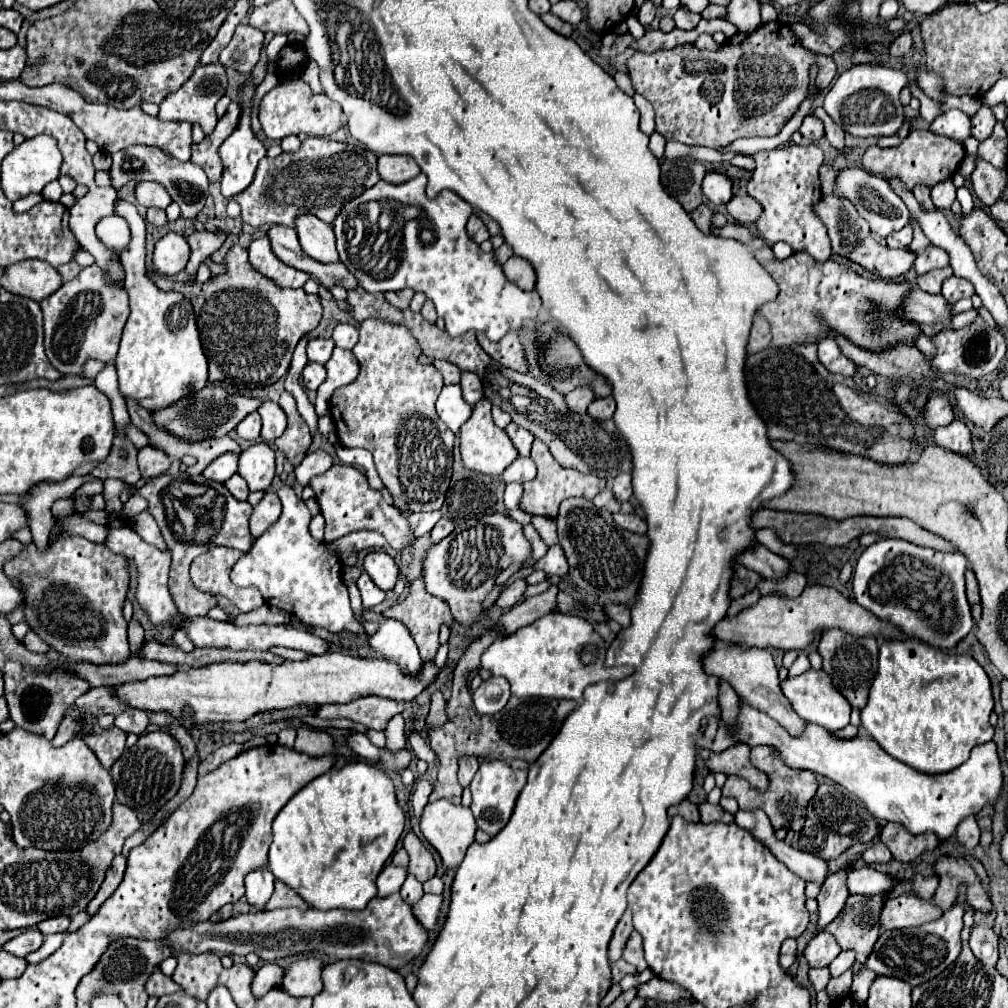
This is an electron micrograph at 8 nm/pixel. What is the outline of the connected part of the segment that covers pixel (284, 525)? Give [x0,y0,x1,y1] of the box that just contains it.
[230,482,364,634]

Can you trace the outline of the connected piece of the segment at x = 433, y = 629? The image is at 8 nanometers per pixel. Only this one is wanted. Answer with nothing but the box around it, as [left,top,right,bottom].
[382,576,452,660]

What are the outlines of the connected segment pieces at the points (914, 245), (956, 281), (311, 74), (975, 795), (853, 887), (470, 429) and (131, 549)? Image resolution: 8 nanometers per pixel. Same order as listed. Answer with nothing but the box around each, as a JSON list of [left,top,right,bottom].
[[908,224,930,252],[942,276,974,304],[302,60,322,94],[698,698,1002,840],[846,866,896,896],[460,398,518,476],[106,526,176,624]]

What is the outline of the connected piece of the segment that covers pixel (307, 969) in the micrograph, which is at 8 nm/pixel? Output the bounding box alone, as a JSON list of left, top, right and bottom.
[280,956,324,998]

